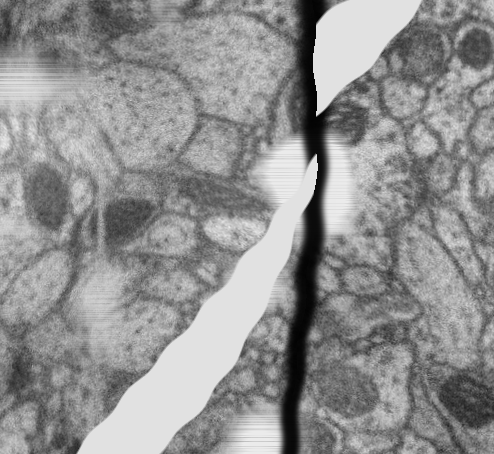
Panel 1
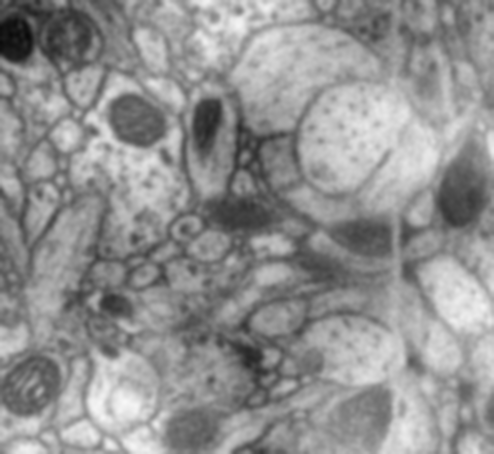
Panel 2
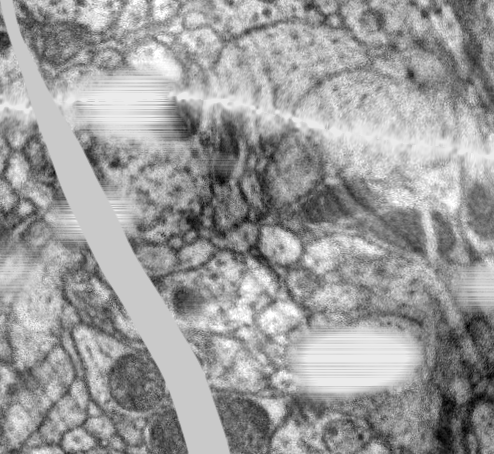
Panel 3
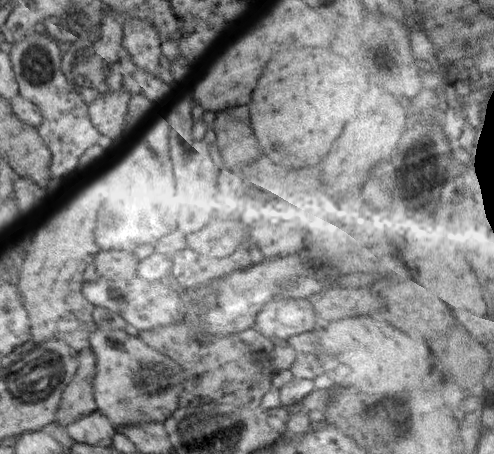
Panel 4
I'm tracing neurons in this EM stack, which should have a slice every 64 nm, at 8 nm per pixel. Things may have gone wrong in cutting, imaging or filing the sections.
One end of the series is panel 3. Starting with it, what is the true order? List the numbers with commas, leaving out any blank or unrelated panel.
3, 1, 4, 2

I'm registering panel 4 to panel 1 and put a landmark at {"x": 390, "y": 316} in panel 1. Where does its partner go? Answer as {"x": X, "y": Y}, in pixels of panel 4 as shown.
{"x": 103, "y": 294}

